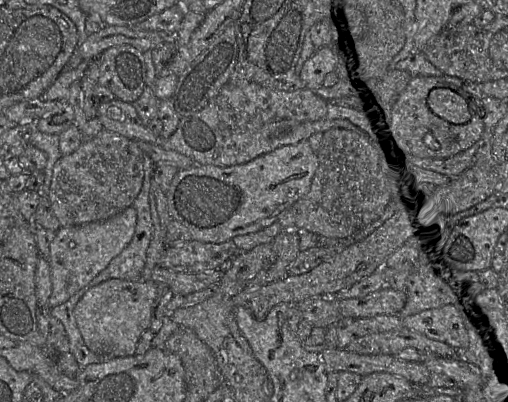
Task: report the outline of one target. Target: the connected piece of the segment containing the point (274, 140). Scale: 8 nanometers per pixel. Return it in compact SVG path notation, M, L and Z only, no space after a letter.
M253 82L244 86L227 84L206 107L190 116L180 118L176 131L168 138L152 133L142 123L133 105L117 98L99 103L96 117L105 130L131 140L141 140L159 145L166 150L177 151L190 157L194 164L219 167L247 163L281 146L307 140L316 132L324 133L330 128L348 129L366 136L381 153L382 158L390 158L397 162L404 175L417 185L417 190L440 191L446 186L446 181L451 179L413 166L412 162L402 157L400 149L389 135L385 134L369 116L363 116L351 107L326 101L306 87L288 92L272 90Z

